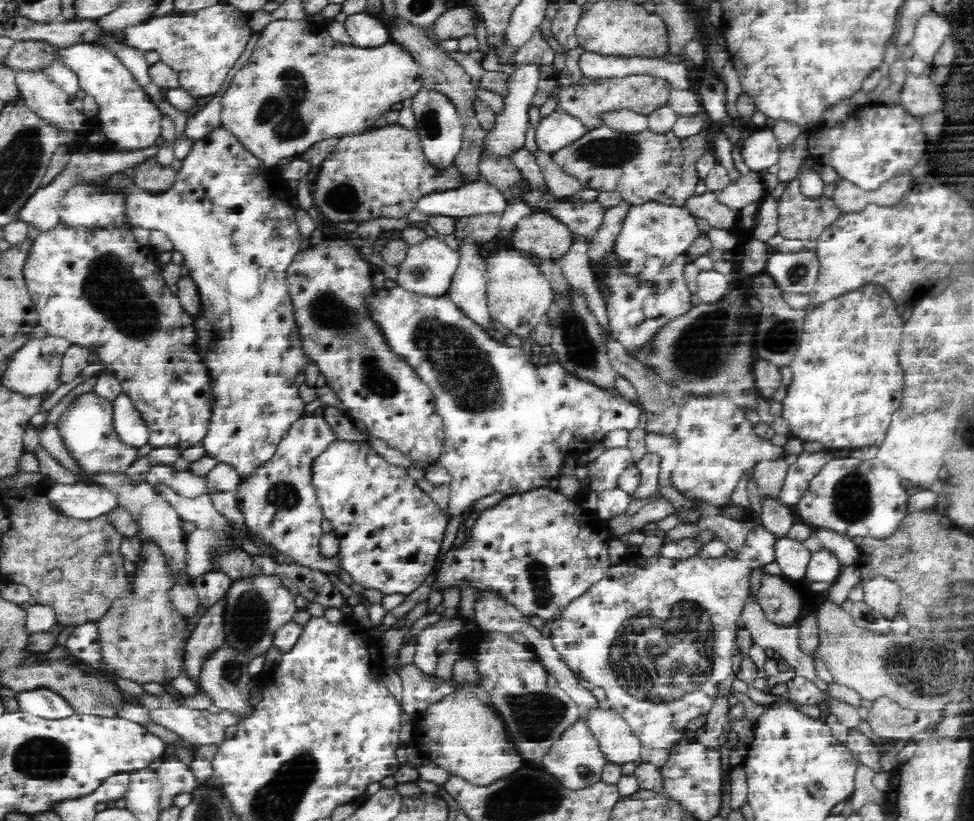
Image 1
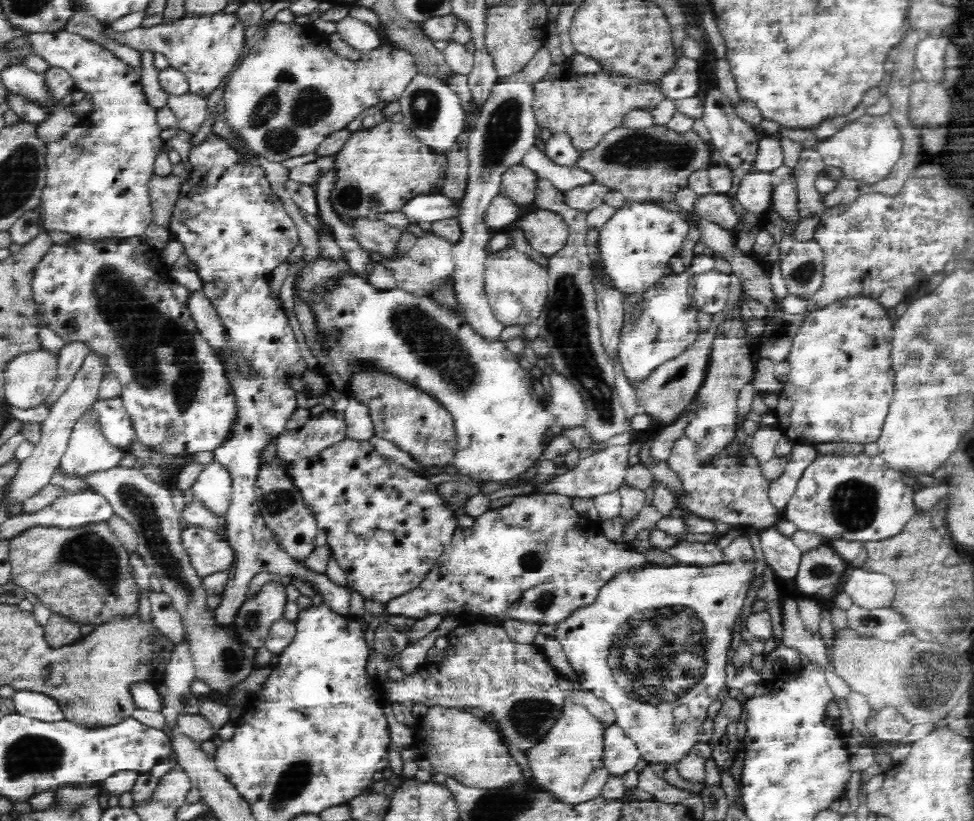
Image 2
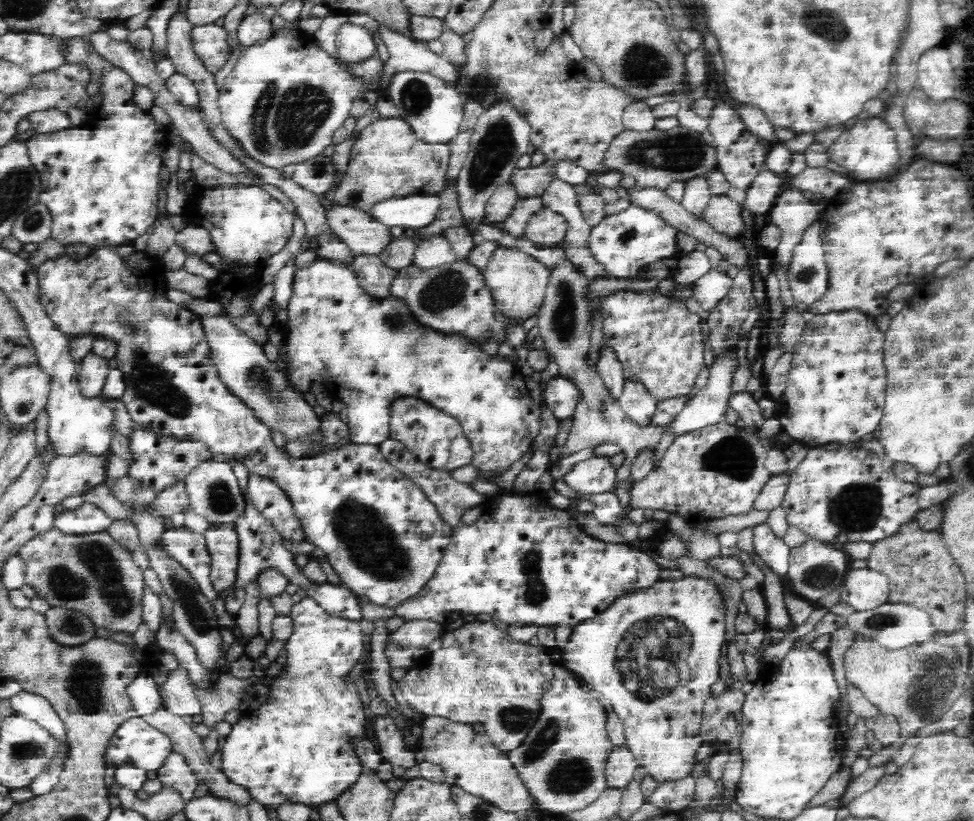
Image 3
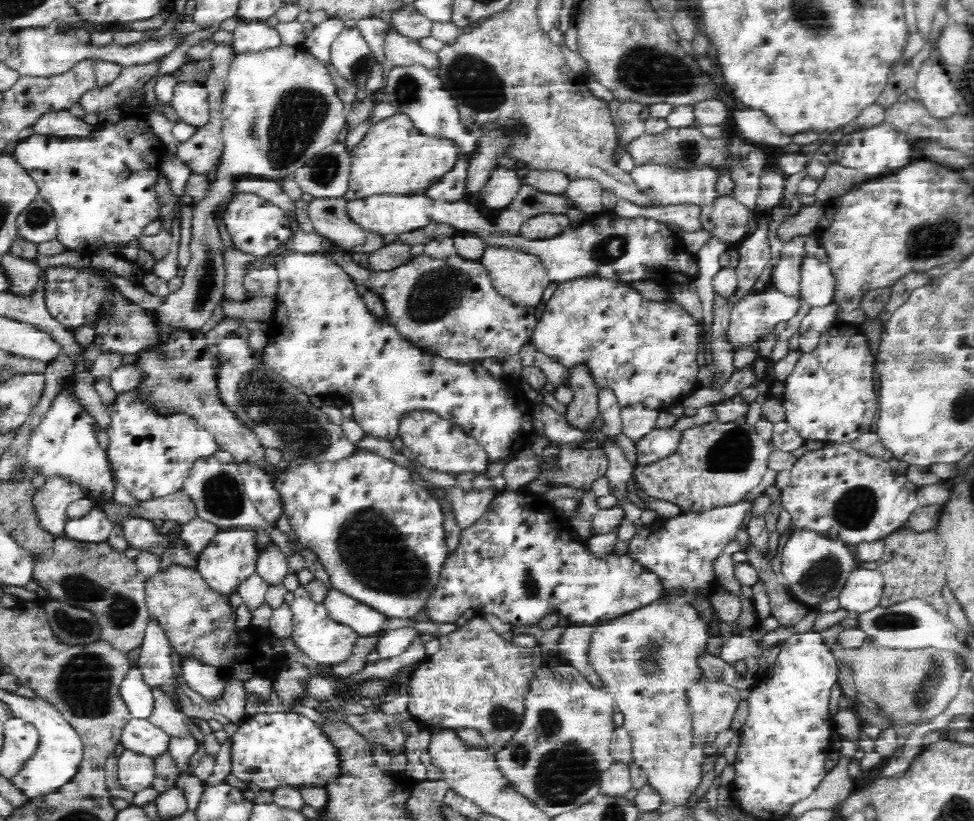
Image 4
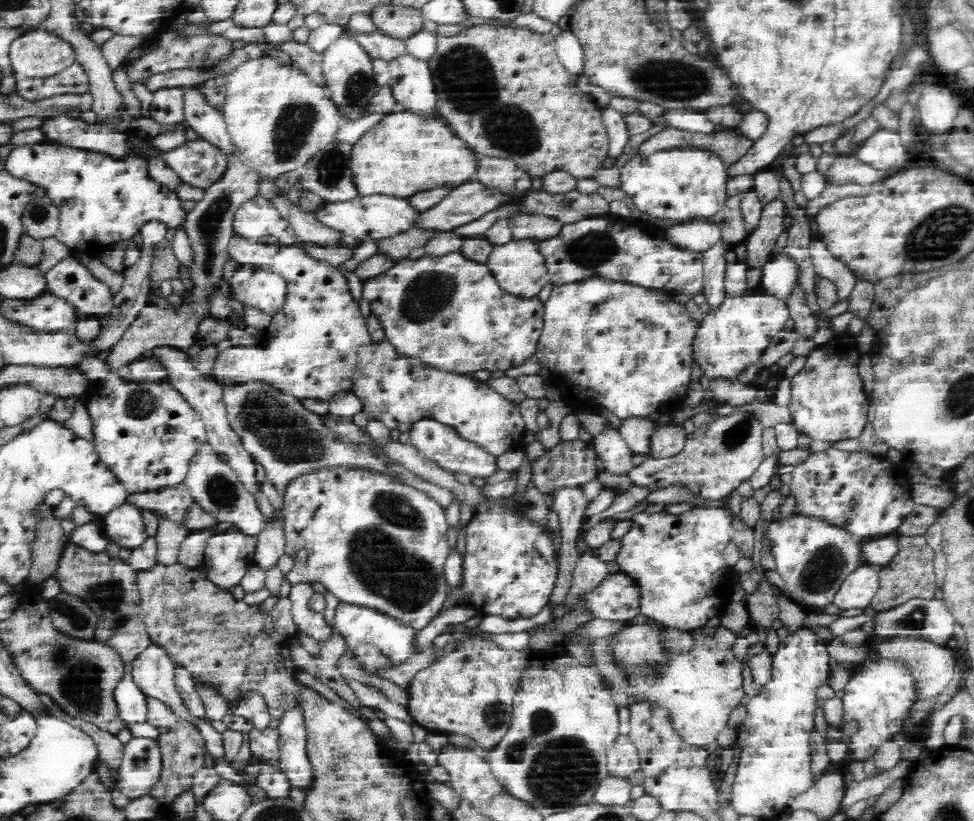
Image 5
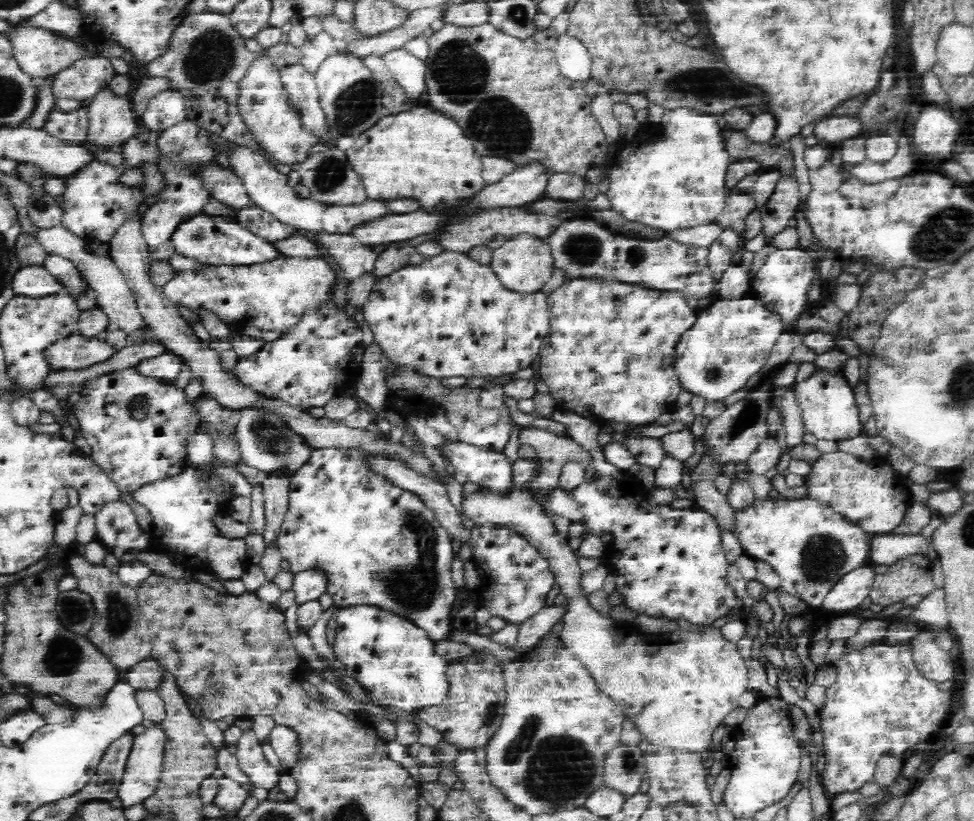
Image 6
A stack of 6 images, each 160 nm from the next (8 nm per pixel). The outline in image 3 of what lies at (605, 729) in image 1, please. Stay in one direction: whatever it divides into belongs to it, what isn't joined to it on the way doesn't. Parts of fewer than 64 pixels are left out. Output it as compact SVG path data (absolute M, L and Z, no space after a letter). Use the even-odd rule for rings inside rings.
M614 746L613 752L608 757L605 768L605 779L607 788L620 789L626 788L632 782L632 776L638 768L637 762L634 760L633 754L628 747Z

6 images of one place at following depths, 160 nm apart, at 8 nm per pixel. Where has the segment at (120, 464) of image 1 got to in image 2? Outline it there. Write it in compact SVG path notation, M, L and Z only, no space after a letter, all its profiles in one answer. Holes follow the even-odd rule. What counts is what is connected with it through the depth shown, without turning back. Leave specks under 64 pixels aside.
M81 417L70 434L66 452L62 455L57 469L64 478L86 479L94 473L103 473L118 466L125 454L125 449L110 446L105 441L105 438L99 433L96 425L90 421L90 418Z

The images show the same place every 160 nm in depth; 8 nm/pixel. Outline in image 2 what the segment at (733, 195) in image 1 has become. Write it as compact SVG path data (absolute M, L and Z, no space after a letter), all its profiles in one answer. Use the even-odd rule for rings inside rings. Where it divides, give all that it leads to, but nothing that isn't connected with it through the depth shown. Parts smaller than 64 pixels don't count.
M753 171L741 177L736 198L742 208L764 218L771 208L772 173Z

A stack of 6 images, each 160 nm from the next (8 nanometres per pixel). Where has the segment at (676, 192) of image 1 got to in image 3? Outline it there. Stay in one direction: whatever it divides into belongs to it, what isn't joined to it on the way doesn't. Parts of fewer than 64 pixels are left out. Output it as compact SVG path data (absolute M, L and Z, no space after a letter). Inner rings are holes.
M678 125L667 131L654 128L648 132L620 132L610 143L604 158L604 168L636 177L636 185L640 187L658 187L663 190L673 180L688 181L696 176L706 176L717 168L716 159L715 147L708 145L701 133Z

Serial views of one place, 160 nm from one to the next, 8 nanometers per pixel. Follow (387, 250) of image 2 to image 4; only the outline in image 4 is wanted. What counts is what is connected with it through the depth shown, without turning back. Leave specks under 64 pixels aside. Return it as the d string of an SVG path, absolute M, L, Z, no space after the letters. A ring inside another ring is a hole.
M312 198L308 202L308 216L314 231L353 255L369 254L384 246L382 236L366 232L347 220L345 204L346 200L342 198Z

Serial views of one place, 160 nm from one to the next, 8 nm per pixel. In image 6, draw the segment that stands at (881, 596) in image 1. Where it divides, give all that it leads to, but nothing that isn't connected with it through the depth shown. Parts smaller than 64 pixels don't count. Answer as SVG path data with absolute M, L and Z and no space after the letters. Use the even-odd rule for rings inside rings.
M868 565L851 570L826 593L821 609L827 612L827 616L834 616L860 607L871 593L875 574L874 569Z

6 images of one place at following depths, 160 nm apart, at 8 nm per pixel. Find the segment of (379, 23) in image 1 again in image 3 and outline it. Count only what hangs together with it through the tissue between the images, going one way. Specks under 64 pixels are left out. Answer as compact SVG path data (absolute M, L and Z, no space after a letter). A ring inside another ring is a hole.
M350 22L340 26L335 47L341 61L350 67L366 62L368 58L374 57L376 52L375 44L368 30Z

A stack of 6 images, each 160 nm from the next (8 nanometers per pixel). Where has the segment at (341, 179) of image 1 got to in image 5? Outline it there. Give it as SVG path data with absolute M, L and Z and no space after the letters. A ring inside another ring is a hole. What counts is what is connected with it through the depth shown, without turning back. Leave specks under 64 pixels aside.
M408 111L394 112L384 116L378 124L362 134L351 150L349 165L358 189L358 196L369 197L378 194L409 199L413 194L434 190L434 188L448 188L451 191L452 188L459 188L460 185L474 180L479 160L465 140L454 136L454 132L448 126L445 119L440 116L428 117L428 115Z

